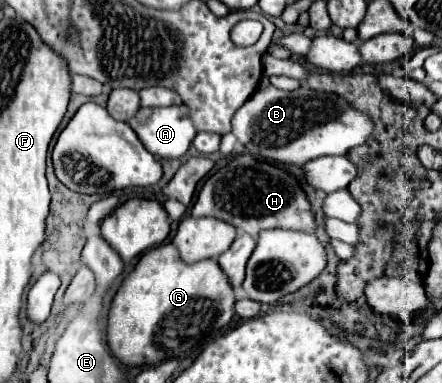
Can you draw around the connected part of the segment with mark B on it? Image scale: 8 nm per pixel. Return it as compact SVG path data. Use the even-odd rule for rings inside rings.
M304 85L296 91L282 91L282 89L276 89L276 87L268 87L266 91L254 93L236 111L236 115L232 117L232 133L254 155L260 155L268 161L304 165L306 161L312 161L312 159L324 157L324 155L346 155L352 147L366 143L374 133L374 121L368 113L358 111L344 97L340 97L336 93L314 91L308 85Z

